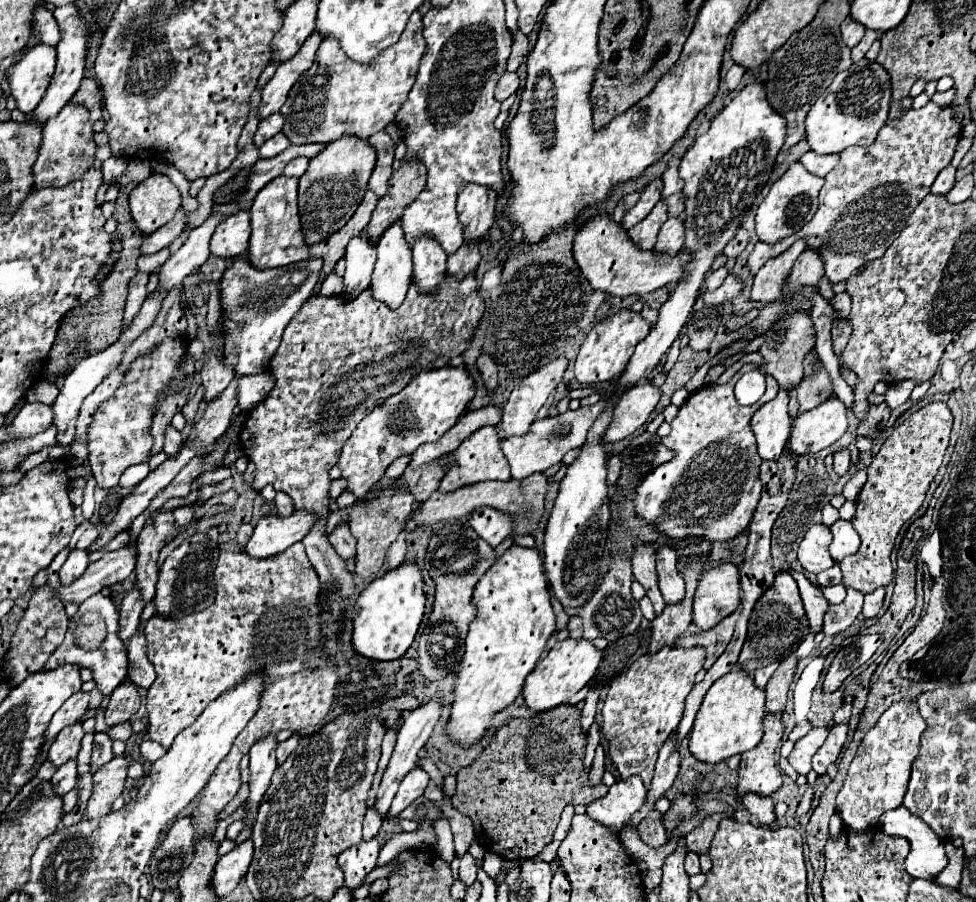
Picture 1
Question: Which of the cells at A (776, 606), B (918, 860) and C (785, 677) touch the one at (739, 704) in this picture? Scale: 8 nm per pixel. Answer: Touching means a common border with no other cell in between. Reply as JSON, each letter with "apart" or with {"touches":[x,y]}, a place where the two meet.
{"A":{"touches":[747,672]},"B":"apart","C":{"touches":[765,700]}}

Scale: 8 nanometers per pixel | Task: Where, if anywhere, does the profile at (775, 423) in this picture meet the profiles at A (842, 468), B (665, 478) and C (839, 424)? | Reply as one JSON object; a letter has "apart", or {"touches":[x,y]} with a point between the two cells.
{"A":"apart","B":{"touches":[751,428]},"C":{"touches":[789,434]}}

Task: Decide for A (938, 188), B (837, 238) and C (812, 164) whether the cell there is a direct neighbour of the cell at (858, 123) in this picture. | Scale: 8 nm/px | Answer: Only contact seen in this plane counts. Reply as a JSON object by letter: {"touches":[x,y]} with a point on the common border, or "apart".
{"A":"apart","B":{"touches":[865,145]},"C":{"touches":[822,153]}}

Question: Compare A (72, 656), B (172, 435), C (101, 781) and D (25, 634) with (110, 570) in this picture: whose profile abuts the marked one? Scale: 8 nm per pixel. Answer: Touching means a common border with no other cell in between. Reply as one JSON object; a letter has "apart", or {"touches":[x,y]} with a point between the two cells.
{"A":{"touches":[89,596]},"B":"apart","C":"apart","D":{"touches":[57,593]}}

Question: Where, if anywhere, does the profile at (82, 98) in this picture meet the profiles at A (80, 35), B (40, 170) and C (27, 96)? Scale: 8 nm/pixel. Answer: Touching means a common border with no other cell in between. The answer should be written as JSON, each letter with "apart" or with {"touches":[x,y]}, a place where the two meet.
{"A":{"touches":[76,90]},"B":{"touches":[88,112]},"C":"apart"}

